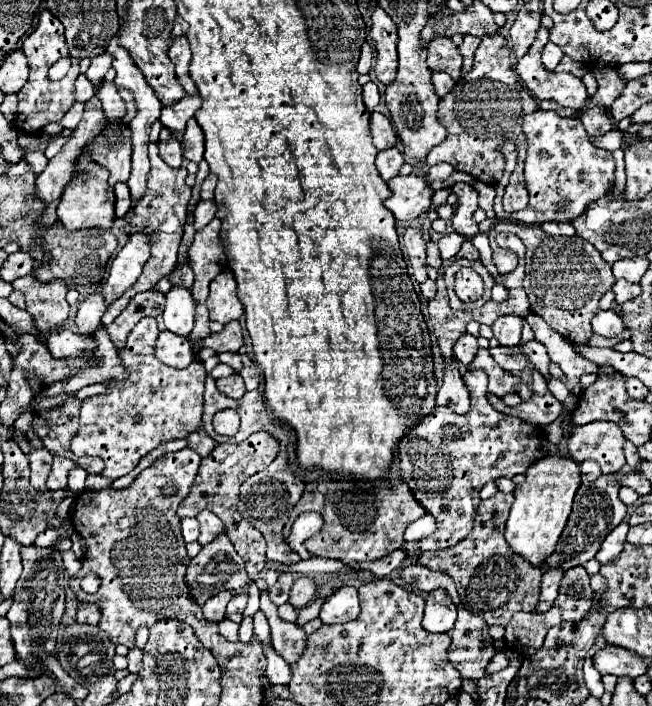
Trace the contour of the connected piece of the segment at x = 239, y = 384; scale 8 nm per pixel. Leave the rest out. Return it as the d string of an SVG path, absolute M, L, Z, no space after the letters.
M233 374L229 378L219 378L217 388L219 388L219 392L223 392L229 398L241 398L245 394L245 384L239 374Z

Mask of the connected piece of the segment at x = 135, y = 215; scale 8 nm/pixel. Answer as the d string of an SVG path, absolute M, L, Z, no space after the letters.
M149 142L149 158L151 158L151 172L149 172L149 184L147 184L147 192L145 196L139 200L139 204L133 206L133 210L125 216L127 226L125 230L129 234L133 232L147 232L151 238L151 258L145 264L139 280L133 284L133 288L129 288L129 292L125 292L125 296L121 296L121 300L115 300L113 304L107 306L107 312L103 316L103 326L109 326L131 302L131 298L137 292L145 292L151 290L163 276L167 276L173 266L177 264L177 250L181 244L181 234L183 234L183 224L185 224L185 210L187 210L187 202L191 198L191 188L185 184L185 176L187 170L185 168L169 168L159 152L157 152L157 142Z

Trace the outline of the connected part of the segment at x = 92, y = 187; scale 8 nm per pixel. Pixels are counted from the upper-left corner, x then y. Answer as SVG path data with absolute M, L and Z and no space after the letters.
M93 164L87 172L87 180L77 178L73 180L65 190L63 190L63 196L61 196L61 202L57 206L57 216L61 220L61 224L67 228L67 230L85 230L85 228L113 228L115 226L115 192L113 188L109 186L107 182L109 178L109 172L99 166L99 164Z

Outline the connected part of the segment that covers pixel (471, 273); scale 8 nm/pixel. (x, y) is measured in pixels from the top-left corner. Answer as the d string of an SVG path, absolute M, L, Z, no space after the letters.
M461 268L455 276L455 294L463 302L475 302L483 296L483 280L473 268Z

